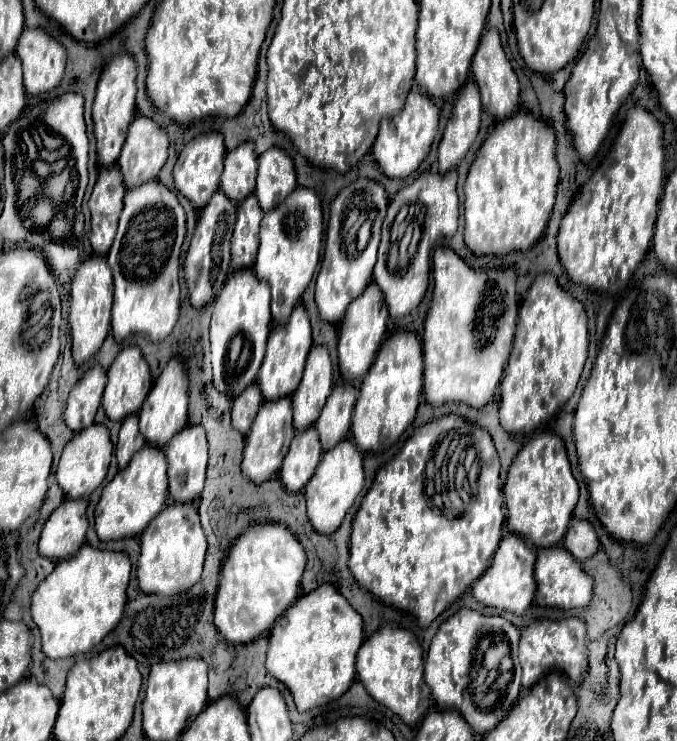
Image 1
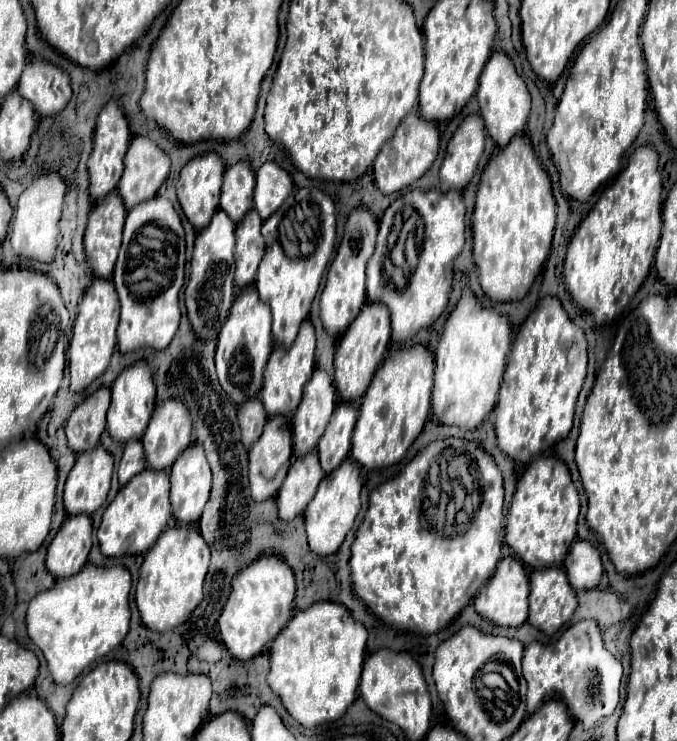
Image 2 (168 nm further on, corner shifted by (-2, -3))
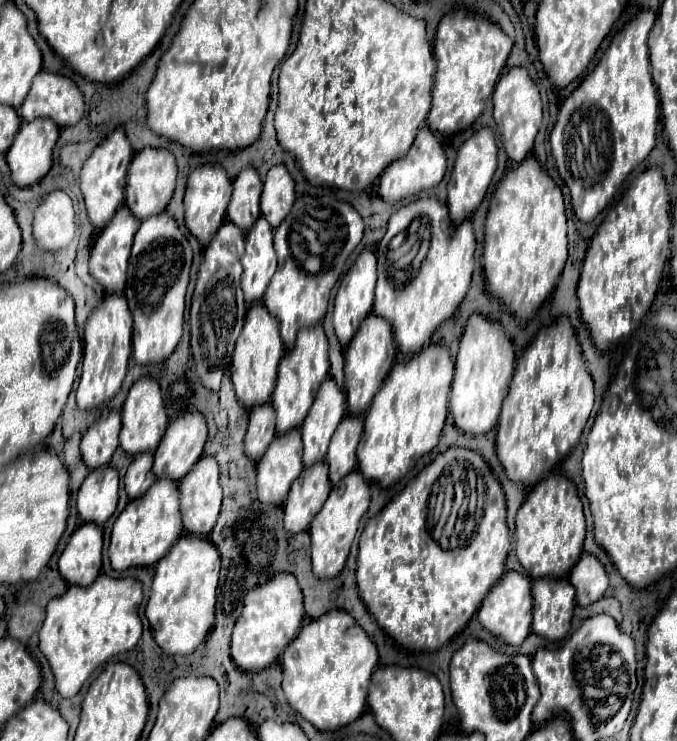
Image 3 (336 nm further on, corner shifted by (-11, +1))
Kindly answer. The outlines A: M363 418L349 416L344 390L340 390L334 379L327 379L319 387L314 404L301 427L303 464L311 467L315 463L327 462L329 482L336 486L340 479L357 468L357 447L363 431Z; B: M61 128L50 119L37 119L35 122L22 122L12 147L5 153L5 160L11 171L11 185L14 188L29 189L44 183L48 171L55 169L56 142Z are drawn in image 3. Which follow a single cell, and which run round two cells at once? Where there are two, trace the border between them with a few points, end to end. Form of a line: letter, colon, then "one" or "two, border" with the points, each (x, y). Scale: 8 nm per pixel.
A: two, border (347, 415), (339, 423), (331, 436), (326, 451), (326, 461)
B: one

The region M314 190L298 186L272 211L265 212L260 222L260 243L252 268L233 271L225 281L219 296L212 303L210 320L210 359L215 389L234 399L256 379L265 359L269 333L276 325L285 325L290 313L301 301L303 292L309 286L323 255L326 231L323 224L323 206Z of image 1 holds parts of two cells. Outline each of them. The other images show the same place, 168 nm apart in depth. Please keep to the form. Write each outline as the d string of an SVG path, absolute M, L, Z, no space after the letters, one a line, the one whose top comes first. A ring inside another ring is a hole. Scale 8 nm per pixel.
M298 186L272 211L265 212L260 222L260 243L252 270L270 287L273 324L286 324L320 265L326 231L319 197L314 190Z
M252 268L233 271L225 281L219 296L212 303L210 320L210 359L215 389L234 399L256 379L265 359L269 333L273 327L271 291L268 284L257 278Z

